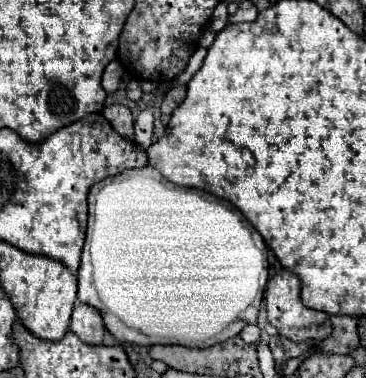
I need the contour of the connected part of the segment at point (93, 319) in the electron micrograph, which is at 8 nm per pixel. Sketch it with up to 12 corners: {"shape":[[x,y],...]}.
{"shape":[[93,306],[73,308],[69,330],[87,344],[101,344],[101,314]]}

